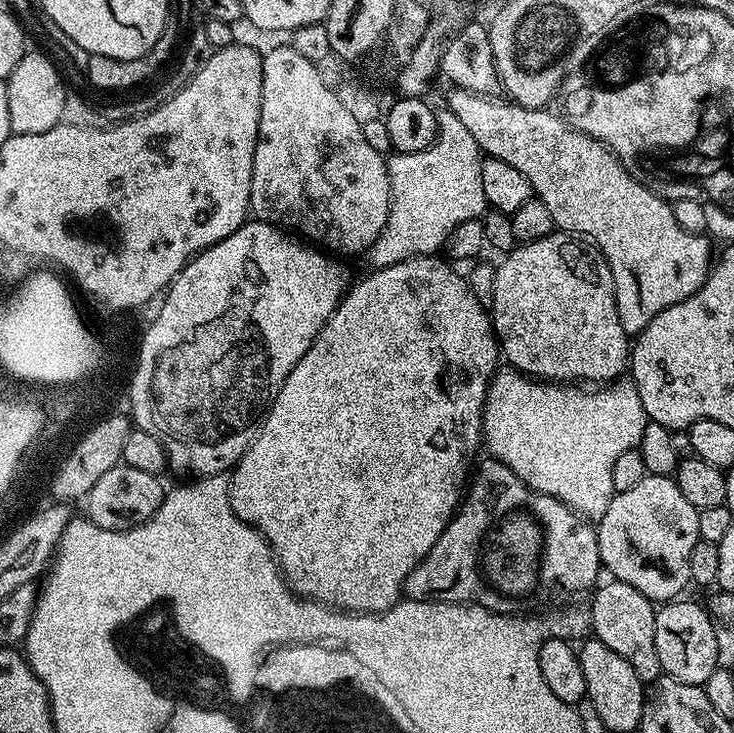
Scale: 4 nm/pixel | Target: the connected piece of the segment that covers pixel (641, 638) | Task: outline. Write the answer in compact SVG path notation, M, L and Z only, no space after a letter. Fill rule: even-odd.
M609 579L607 583L601 583L591 593L593 596L592 608L590 607L590 628L595 639L606 642L606 646L610 646L614 654L626 658L626 662L630 662L634 674L638 674L640 680L645 682L659 680L662 673L658 662L658 649L654 647L657 605L626 582Z

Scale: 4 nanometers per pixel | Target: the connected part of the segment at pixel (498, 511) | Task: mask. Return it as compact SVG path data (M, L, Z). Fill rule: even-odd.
M495 458L487 459L484 461L481 459L475 465L474 471L470 476L470 483L466 488L466 495L463 497L460 505L464 516L458 518L458 522L454 522L454 528L456 528L454 534L458 534L458 530L460 530L460 532L464 532L464 536L440 536L438 542L434 542L434 546L430 546L430 554L426 554L426 558L422 558L422 562L418 562L418 566L414 566L414 570L410 570L410 574L404 579L403 595L409 600L417 600L418 602L477 604L479 608L485 608L491 612L528 614L533 610L543 609L540 607L543 604L550 603L555 596L572 596L575 592L586 591L585 593L587 593L589 590L595 589L598 581L601 579L601 577L599 578L600 572L602 576L602 565L600 563L600 551L598 550L598 538L596 537L595 527L585 517L573 512L567 504L562 503L558 498L535 492L532 488L527 488L518 478L518 474L514 474L514 470L507 468L502 461Z

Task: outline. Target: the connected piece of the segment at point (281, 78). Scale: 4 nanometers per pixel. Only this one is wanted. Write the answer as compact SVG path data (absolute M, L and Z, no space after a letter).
M290 46L272 48L269 52L265 51L263 58L260 125L258 126L258 138L256 139L256 149L254 150L254 170L252 171L252 181L250 182L251 215L266 224L287 226L293 233L303 237L305 241L315 242L321 249L327 250L332 254L339 254L341 257L352 256L355 252L360 252L360 254L367 253L369 246L382 234L382 230L386 226L388 211L392 205L388 161L385 153L374 150L366 143L363 129L356 132L356 124L352 124L352 116L348 116L348 112L344 112L344 108L340 108L340 104L336 104L337 89L333 85L328 85L324 81L323 74L316 69L319 68L317 61L310 58L302 58L302 54L298 54L298 50L294 50Z

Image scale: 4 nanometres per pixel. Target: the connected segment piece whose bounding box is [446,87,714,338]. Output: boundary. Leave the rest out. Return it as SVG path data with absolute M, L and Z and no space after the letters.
M453 87L451 91L447 111L453 112L458 122L470 130L481 153L502 158L502 162L510 162L514 170L526 174L535 199L550 210L553 225L561 232L579 233L600 249L614 278L618 322L622 322L622 330L629 337L639 336L640 331L662 310L690 298L690 294L704 285L714 263L713 241L707 235L683 229L675 220L673 205L639 184L606 144L572 127L567 119L556 117L552 110L523 108L507 98L495 100L495 95L465 88Z

